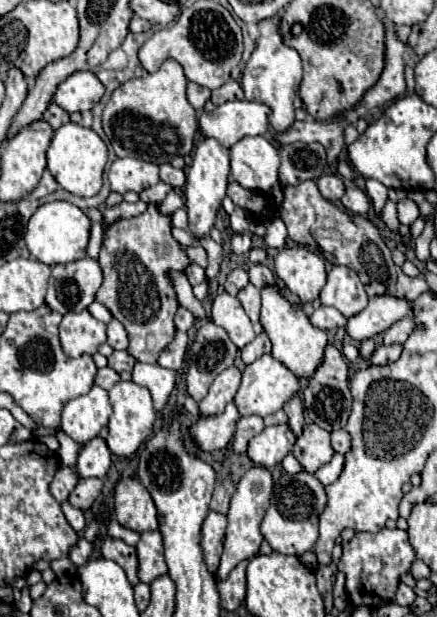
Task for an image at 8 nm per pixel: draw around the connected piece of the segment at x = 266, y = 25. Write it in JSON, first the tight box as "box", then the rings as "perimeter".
{"box":[241,17,303,131],"perimeter":[[[279,17],[263,19],[259,21],[259,37],[255,41],[255,51],[251,53],[249,61],[243,69],[243,81],[241,87],[245,91],[247,101],[259,101],[271,109],[269,125],[275,131],[285,131],[289,123],[295,121],[295,109],[293,99],[297,93],[297,87],[301,83],[303,71],[301,71],[301,57],[293,47],[287,47],[279,35]]]}

